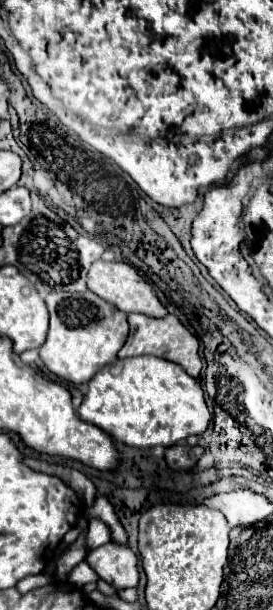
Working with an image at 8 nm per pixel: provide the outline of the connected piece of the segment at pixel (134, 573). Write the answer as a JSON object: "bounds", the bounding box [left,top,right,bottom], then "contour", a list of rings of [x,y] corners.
{"bounds":[85,542,139,590],"contour":[[[107,542],[95,550],[91,550],[85,558],[101,580],[111,584],[115,590],[135,588],[139,582],[139,566],[137,556],[129,550],[129,546],[117,546]]]}

